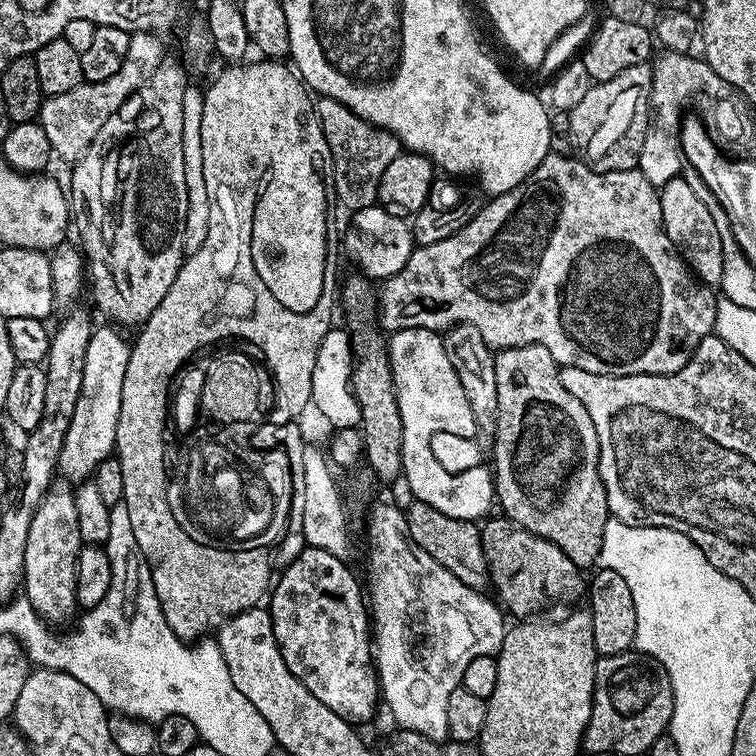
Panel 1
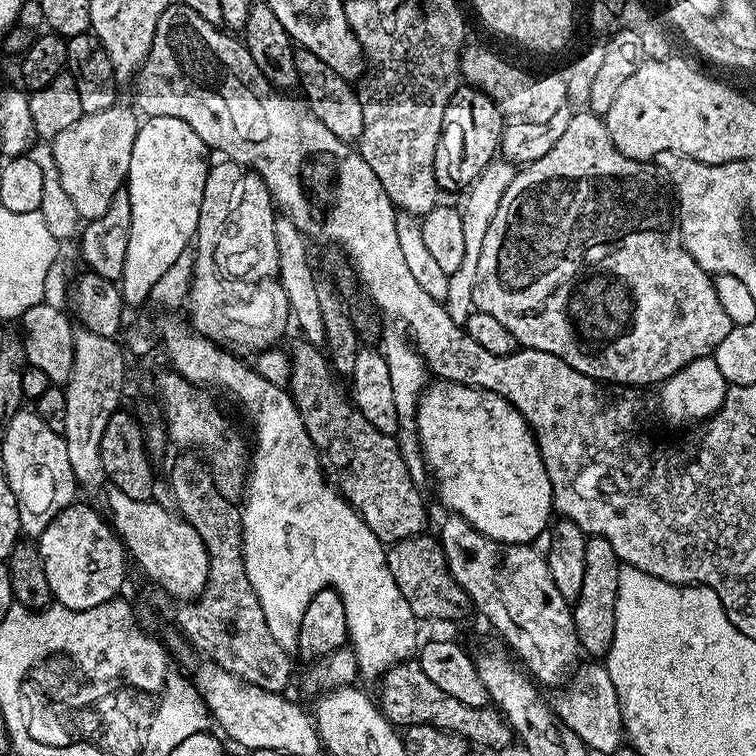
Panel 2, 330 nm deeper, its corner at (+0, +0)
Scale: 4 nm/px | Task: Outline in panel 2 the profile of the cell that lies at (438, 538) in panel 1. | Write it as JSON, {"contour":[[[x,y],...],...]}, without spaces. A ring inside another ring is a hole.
{"contour":[[[303,338],[297,341],[297,344],[290,348],[292,401],[302,414],[302,422],[319,451],[324,471],[330,477],[336,491],[341,493],[344,499],[356,509],[356,512],[370,526],[370,530],[374,530],[374,534],[381,542],[409,540],[412,536],[421,535],[427,529],[424,527],[428,524],[428,508],[424,505],[423,494],[420,493],[421,485],[412,481],[410,470],[398,447],[397,437],[376,430],[359,412],[353,401],[347,395],[344,397],[332,385],[334,373],[331,363],[317,345],[309,344]]]}

